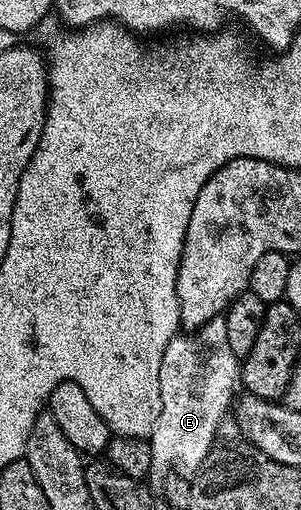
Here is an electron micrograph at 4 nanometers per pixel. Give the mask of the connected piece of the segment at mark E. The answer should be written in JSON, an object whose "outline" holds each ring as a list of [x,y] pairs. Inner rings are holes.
{"outline":[[[222,315],[201,326],[193,337],[177,334],[169,338],[159,372],[159,420],[149,438],[151,472],[155,476],[165,478],[172,472],[193,474],[204,465],[213,450],[219,424],[234,401],[233,392],[240,379],[240,363],[228,343],[226,322]]]}

